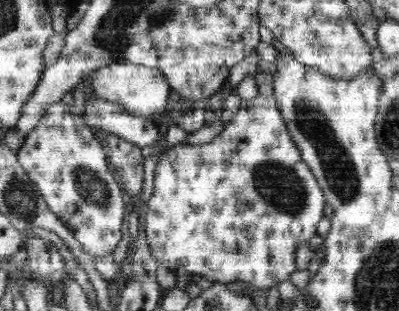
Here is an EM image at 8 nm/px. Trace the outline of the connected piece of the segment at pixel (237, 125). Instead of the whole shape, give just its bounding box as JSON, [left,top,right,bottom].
[82,94,326,292]

